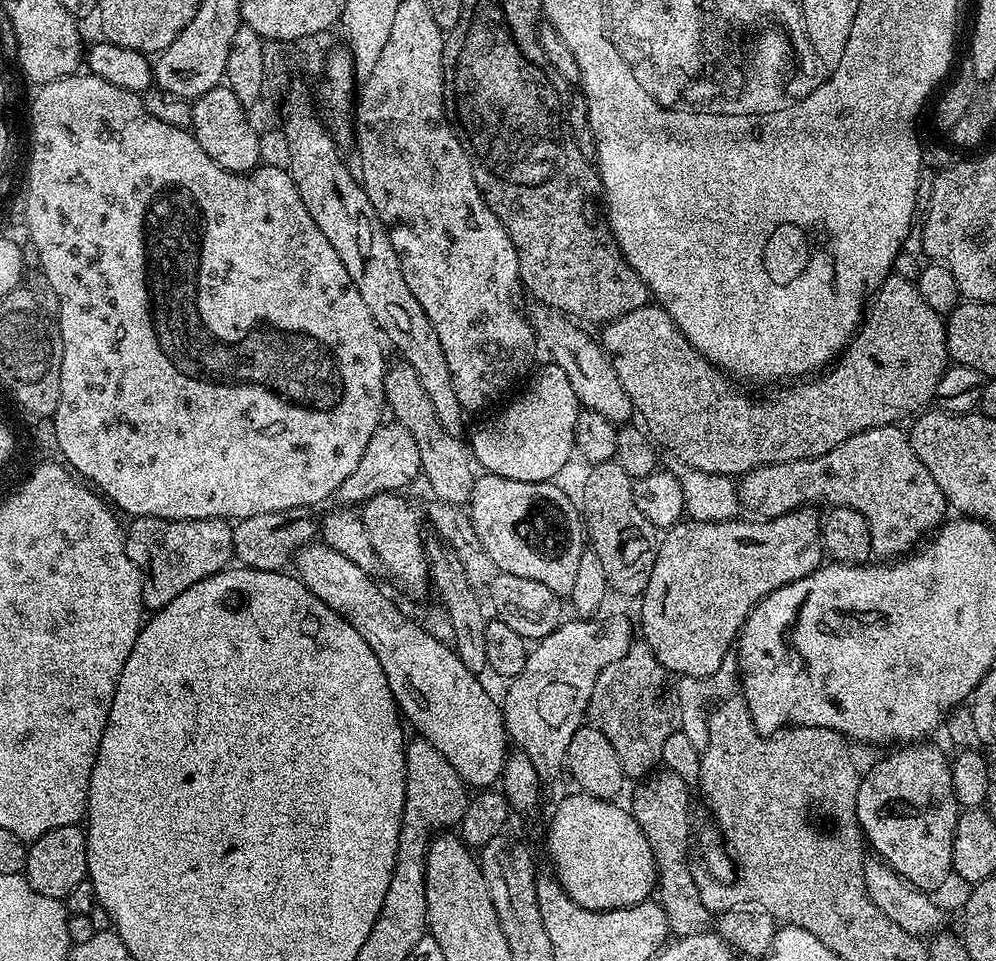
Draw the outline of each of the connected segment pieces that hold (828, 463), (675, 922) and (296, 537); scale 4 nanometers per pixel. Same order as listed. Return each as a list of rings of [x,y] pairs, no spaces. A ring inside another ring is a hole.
[[[896,424],[867,428],[854,434],[854,438],[846,438],[846,442],[842,442],[825,456],[815,456],[813,460],[767,464],[754,469],[753,472],[745,472],[738,480],[740,503],[747,511],[748,508],[752,511],[749,513],[760,518],[784,516],[788,512],[793,512],[795,508],[821,506],[820,504],[849,508],[862,514],[862,518],[866,518],[872,535],[873,557],[903,558],[909,555],[925,537],[935,533],[936,529],[945,523],[944,511],[949,511],[950,505],[942,494],[942,486],[934,482],[934,474],[930,474],[930,470],[922,466],[922,458],[914,454],[909,433],[905,429],[903,432],[900,428],[903,427]]]
[[[658,770],[651,773],[640,785],[629,803],[629,811],[638,822],[639,829],[646,834],[651,853],[654,854],[657,871],[656,898],[666,914],[669,933],[682,938],[707,931],[712,914],[706,910],[698,895],[692,866],[688,864],[688,838],[690,836],[690,796],[687,781],[676,772]]]
[[[291,508],[285,512],[254,514],[233,527],[232,554],[243,567],[263,572],[278,572],[287,569],[293,563],[296,551],[303,544],[313,543],[317,536],[317,521],[312,521],[305,509]]]

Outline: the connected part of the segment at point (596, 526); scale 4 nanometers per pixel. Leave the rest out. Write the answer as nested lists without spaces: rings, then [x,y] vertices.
[[[607,460],[601,464],[591,465],[587,470],[589,472],[584,480],[582,518],[586,523],[586,536],[590,541],[591,551],[598,554],[598,559],[602,562],[602,570],[605,571],[605,578],[608,579],[608,587],[613,593],[616,591],[624,596],[639,597],[650,582],[650,574],[654,570],[658,547],[657,529],[652,527],[646,514],[638,510],[638,505],[634,502],[633,479],[626,474],[626,470],[622,470],[620,464],[615,460]]]

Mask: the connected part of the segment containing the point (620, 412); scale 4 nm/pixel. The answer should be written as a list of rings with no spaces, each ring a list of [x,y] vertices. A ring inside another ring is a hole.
[[[536,306],[536,309],[530,312],[530,323],[537,341],[552,355],[549,356],[551,363],[560,366],[570,378],[570,384],[574,388],[574,394],[577,395],[577,402],[581,409],[602,414],[602,418],[606,418],[617,426],[623,426],[633,419],[632,403],[626,390],[622,390],[622,382],[618,382],[618,374],[607,352],[597,341],[595,344],[583,332],[585,329],[579,323],[543,306]]]

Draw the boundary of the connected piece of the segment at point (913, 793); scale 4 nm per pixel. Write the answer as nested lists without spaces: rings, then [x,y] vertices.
[[[913,742],[897,747],[868,773],[865,771],[858,786],[854,813],[854,820],[860,823],[869,846],[876,851],[873,853],[913,888],[921,890],[940,888],[947,882],[948,876],[950,880],[953,875],[952,839],[958,815],[949,757],[944,757],[934,745],[928,743],[932,742]]]

